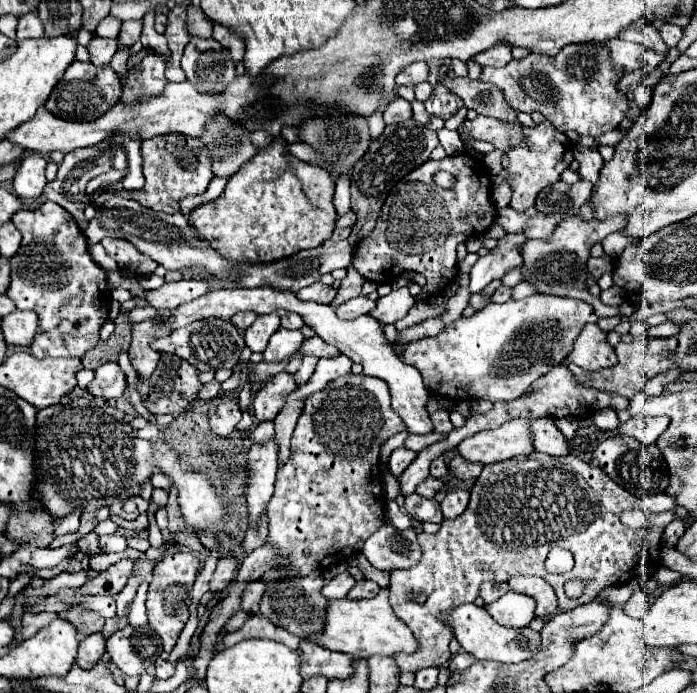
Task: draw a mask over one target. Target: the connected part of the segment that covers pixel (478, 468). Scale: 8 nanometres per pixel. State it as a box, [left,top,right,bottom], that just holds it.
[449,455,483,479]

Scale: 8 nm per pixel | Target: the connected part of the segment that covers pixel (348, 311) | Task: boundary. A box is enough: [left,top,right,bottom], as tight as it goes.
[335,297,375,321]

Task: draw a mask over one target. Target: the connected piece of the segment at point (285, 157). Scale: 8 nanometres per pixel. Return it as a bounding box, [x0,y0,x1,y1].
[189,139,337,265]

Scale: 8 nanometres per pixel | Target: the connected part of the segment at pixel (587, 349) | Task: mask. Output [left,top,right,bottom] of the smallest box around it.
[569,325,617,371]

